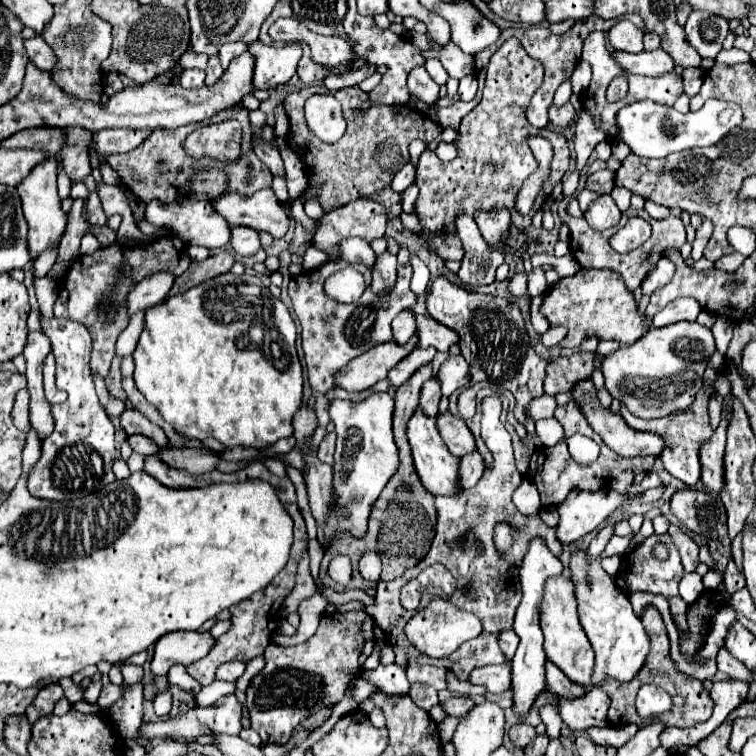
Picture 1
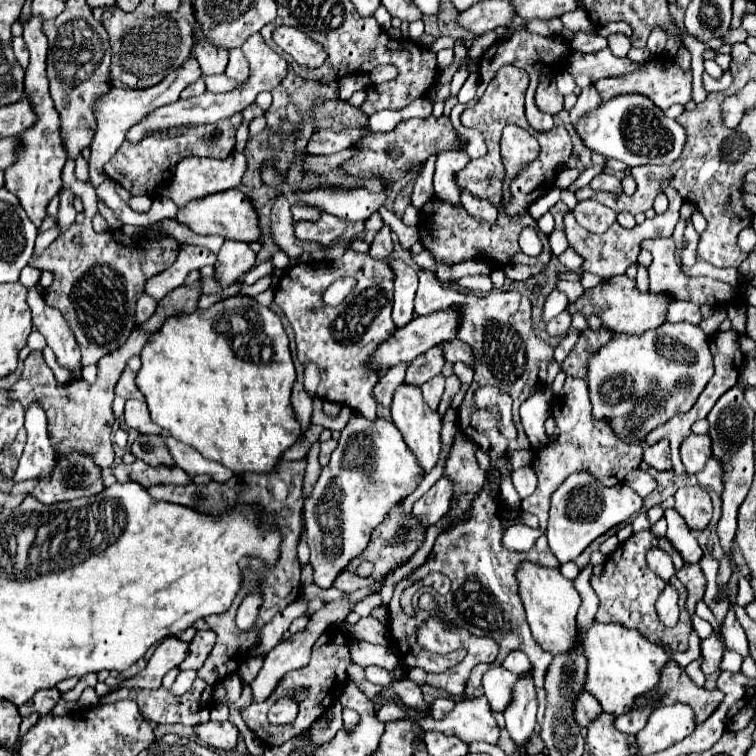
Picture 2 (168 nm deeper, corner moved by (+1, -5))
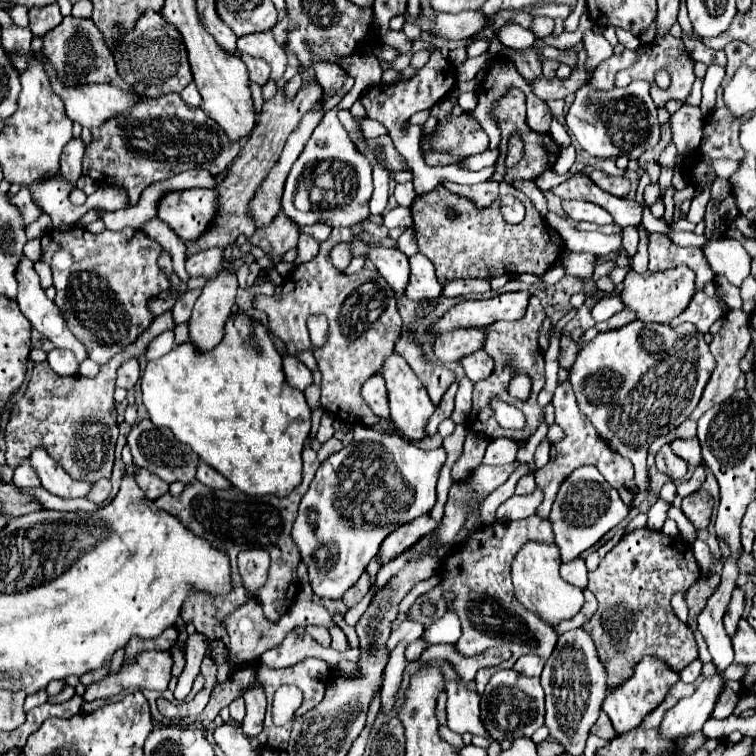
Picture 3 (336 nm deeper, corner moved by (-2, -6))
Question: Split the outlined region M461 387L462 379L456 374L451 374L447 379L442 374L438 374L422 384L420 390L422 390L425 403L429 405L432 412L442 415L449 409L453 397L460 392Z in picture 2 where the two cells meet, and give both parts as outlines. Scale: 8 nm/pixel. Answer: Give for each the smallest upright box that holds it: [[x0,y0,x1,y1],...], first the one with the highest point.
[[437,373,462,415],[420,374,446,413]]

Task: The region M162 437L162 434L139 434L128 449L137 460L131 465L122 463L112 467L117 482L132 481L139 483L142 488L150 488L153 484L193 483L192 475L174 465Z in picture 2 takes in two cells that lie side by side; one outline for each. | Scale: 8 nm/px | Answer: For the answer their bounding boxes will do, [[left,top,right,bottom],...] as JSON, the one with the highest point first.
[[128,434,174,467],[112,460,193,488]]

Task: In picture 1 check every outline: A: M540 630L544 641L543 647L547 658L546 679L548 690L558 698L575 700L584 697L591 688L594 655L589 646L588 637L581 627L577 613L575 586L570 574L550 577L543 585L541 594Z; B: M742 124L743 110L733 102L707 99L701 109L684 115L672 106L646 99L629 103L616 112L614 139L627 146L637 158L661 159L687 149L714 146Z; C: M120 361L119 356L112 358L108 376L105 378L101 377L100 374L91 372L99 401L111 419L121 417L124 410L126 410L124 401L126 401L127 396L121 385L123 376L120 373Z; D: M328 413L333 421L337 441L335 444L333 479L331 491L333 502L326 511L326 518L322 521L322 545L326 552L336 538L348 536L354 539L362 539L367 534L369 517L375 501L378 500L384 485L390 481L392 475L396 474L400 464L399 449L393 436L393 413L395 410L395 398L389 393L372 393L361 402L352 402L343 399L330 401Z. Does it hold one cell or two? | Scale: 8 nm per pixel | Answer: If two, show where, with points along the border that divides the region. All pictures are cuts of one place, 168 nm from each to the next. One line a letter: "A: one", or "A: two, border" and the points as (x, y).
A: two, border (547, 660), (549, 659), (553, 662), (569, 679), (588, 688)
B: one
C: two, border (105, 378), (104, 384), (107, 392), (123, 402)
D: one

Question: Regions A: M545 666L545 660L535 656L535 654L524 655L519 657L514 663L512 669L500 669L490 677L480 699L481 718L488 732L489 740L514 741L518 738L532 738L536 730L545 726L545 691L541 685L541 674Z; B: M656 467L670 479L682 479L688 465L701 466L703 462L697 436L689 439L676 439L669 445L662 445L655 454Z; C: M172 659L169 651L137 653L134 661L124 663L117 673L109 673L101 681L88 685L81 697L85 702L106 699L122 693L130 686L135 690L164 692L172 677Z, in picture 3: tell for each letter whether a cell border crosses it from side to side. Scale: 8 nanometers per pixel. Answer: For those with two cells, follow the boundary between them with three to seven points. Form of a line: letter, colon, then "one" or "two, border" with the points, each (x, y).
A: two, border (513, 667), (522, 674), (540, 676)
B: two, border (669, 445), (673, 452), (689, 464)
C: one

